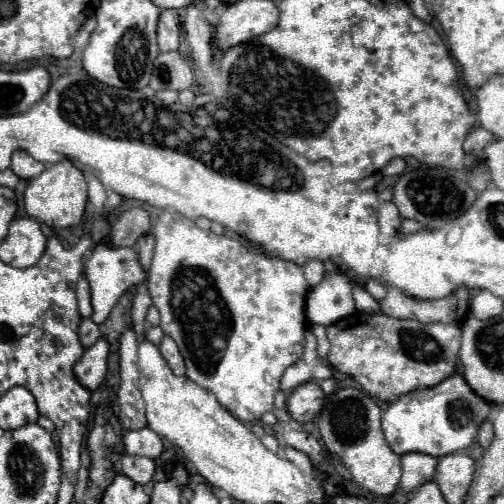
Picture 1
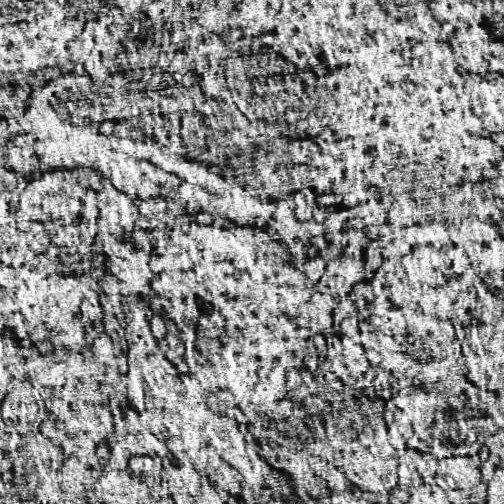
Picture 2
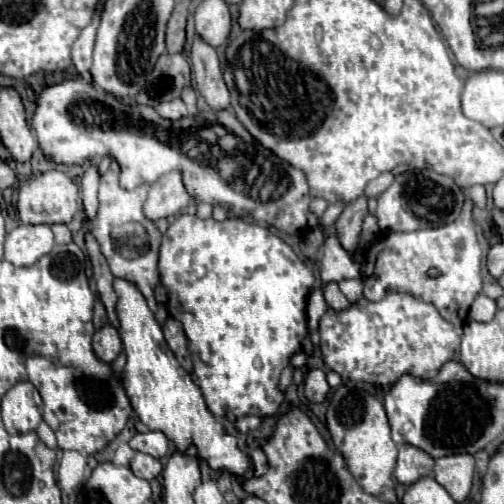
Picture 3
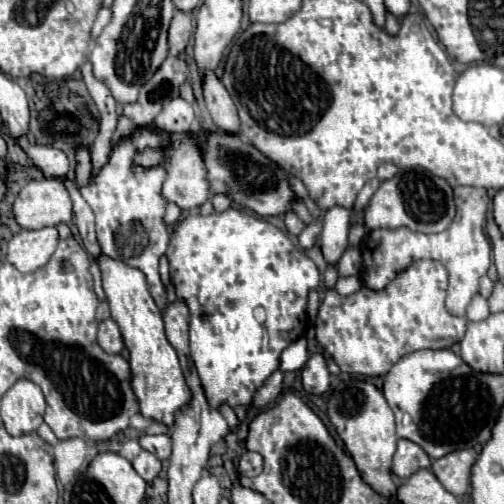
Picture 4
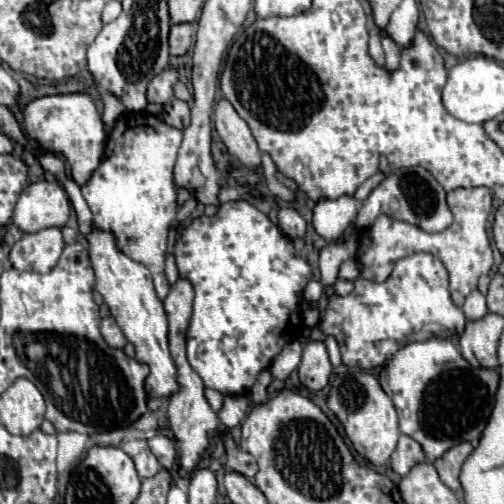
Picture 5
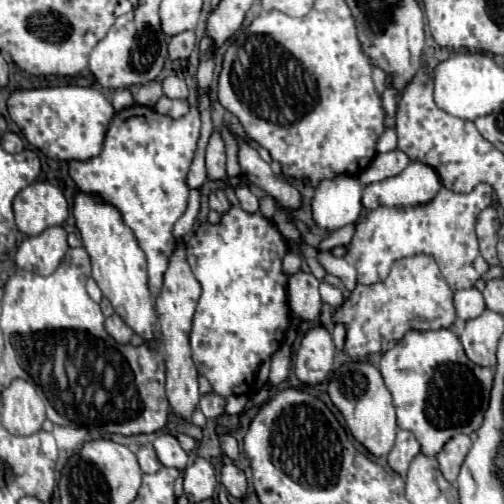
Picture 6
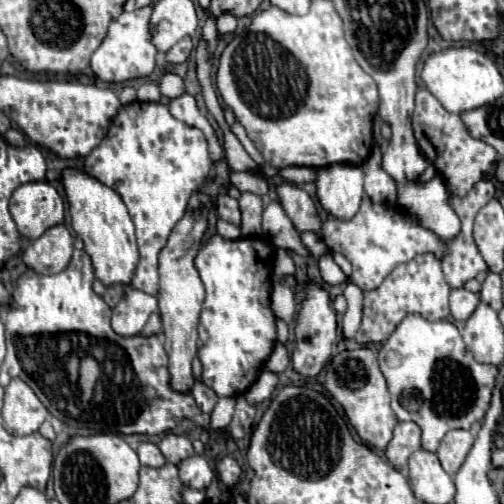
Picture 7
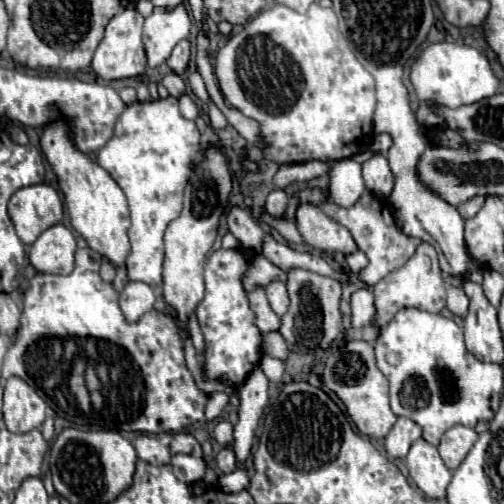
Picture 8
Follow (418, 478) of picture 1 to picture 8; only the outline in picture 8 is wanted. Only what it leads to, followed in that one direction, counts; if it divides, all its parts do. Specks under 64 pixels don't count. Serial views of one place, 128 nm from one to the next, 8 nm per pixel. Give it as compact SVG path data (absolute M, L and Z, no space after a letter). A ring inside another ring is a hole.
M398 418L384 440L384 448L392 458L406 458L410 446L422 438L422 428L410 418Z

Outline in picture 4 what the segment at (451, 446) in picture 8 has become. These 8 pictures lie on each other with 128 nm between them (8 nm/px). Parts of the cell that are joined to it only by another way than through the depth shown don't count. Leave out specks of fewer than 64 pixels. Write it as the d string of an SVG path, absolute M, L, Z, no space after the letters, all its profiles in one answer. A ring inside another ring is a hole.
M456 450L432 462L432 472L440 484L454 496L464 496L470 486L470 470L476 462L474 450Z

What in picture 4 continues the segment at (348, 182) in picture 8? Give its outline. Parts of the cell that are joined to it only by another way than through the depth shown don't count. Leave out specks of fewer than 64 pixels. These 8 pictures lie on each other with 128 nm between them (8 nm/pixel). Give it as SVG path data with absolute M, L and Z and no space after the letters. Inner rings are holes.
M340 206L330 208L322 216L324 228L320 234L320 248L322 248L326 262L332 266L338 264L338 260L348 248L348 230L350 230L348 216L350 216L350 210L340 208Z

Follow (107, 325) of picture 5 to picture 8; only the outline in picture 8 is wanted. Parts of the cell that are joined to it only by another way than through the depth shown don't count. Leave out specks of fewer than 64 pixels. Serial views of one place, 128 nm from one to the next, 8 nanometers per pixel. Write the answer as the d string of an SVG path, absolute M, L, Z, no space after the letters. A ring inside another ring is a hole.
M128 282L126 288L120 292L120 310L124 312L124 318L132 324L144 316L144 312L150 312L156 302L156 292L142 284L142 282Z

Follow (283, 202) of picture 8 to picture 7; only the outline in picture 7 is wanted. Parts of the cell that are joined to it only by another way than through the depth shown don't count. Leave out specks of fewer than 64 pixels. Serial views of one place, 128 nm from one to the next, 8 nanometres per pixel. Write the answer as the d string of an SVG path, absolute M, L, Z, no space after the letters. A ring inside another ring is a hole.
M270 202L264 208L264 216L262 216L262 230L264 236L276 246L276 248L284 248L284 250L292 250L300 256L310 256L310 250L304 246L300 234L296 232L294 224L290 222L290 218L286 216L284 208L278 202Z

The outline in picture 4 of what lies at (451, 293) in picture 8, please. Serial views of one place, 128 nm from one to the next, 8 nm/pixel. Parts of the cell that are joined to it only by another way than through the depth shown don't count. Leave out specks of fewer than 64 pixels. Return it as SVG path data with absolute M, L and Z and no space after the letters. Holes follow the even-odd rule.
M476 294L466 310L466 318L468 322L478 322L478 320L486 320L490 316L490 308L488 308L488 300L482 298L480 294Z

